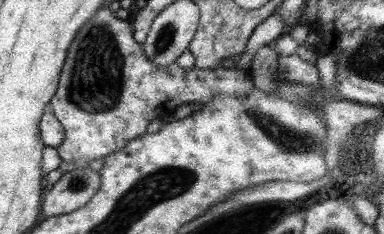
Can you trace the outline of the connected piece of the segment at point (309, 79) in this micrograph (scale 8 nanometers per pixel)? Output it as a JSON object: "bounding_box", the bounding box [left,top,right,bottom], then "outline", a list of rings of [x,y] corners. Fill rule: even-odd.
{"bounding_box":[277,53,321,88],"outline":[[[296,53],[289,56],[280,55],[277,62],[277,76],[280,80],[301,82],[313,88],[321,82],[316,64],[301,59]]]}

